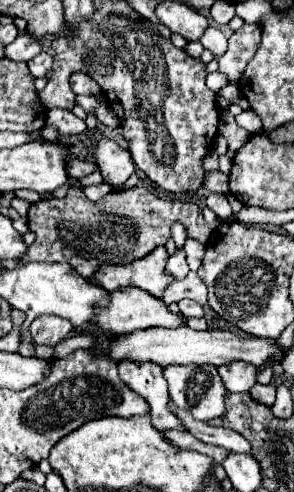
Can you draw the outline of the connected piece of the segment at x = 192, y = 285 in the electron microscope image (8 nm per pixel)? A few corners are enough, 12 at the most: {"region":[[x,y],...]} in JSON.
{"region":[[189,272],[175,280],[165,296],[165,304],[183,298],[207,304],[207,286]]}

